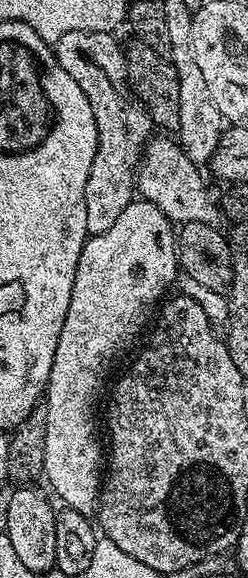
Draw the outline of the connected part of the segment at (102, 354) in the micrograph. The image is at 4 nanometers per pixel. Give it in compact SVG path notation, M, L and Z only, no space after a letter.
M144 201L129 203L107 233L89 235L79 253L67 321L63 321L63 333L55 345L55 361L51 361L51 377L43 396L47 413L44 478L49 479L52 494L57 494L64 506L84 515L96 512L103 482L103 447L97 444L93 420L97 390L117 350L136 331L143 330L145 322L147 327L176 275L179 260L174 224L155 205Z

